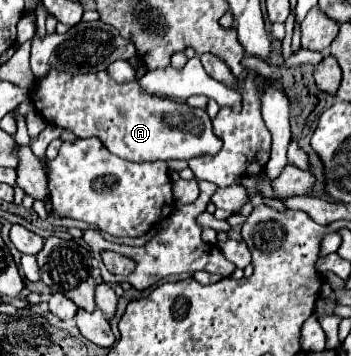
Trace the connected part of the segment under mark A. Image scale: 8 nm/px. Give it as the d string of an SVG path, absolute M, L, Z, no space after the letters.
M51 69L35 83L31 101L47 123L69 129L81 139L97 137L111 153L127 161L187 161L221 149L221 139L213 135L211 119L205 109L149 95L141 89L137 79L117 83L107 71L73 75Z

